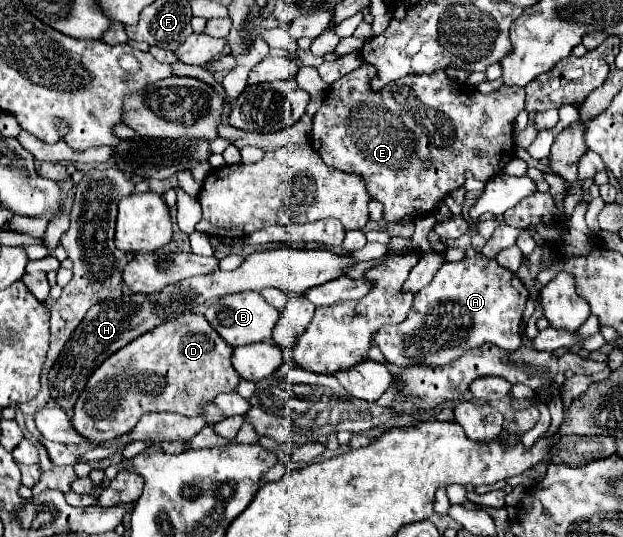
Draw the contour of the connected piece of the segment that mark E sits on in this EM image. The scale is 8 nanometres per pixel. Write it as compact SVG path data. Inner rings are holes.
M363 63L359 69L347 73L329 87L321 109L313 117L311 145L327 165L345 173L357 173L365 179L369 195L383 203L385 221L391 223L431 213L437 203L465 183L467 175L487 181L501 173L513 159L513 121L523 111L525 89L503 85L489 95L481 95L473 87L451 81L445 71L405 75L381 91L373 91L369 79L373 79L373 67Z

